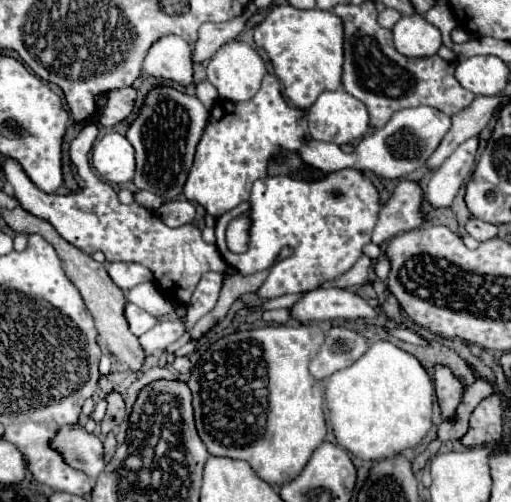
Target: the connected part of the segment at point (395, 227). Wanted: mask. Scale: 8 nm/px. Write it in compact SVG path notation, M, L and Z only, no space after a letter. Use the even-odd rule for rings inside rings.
M402 179L396 185L390 201L380 211L380 219L372 235L372 243L382 245L394 235L416 229L422 219L420 201L422 201L422 189L418 187L418 183Z

